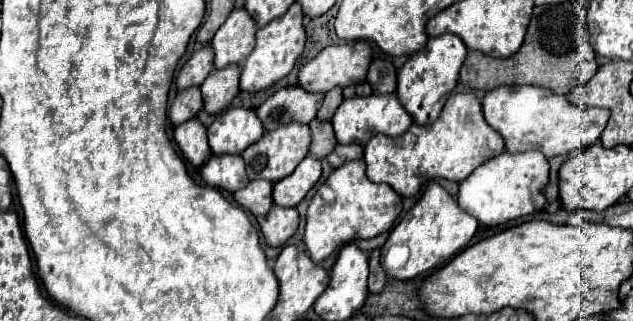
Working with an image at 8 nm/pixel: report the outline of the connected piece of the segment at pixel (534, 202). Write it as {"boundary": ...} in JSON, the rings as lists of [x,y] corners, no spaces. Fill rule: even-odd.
{"boundary":[[[503,151],[501,155],[487,159],[465,181],[459,183],[457,201],[461,209],[473,213],[479,223],[487,227],[497,227],[543,209],[547,183],[549,183],[549,163],[541,153]]]}

